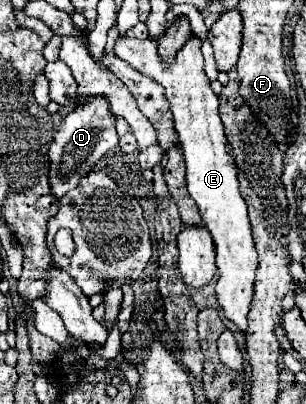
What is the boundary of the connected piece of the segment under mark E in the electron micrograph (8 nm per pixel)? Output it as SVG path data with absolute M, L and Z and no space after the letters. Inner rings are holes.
M196 37L188 39L188 43L176 53L174 61L168 63L158 54L157 43L145 40L147 41L118 38L114 53L126 63L130 63L138 73L152 77L164 87L164 97L170 103L178 141L186 157L188 193L196 201L202 221L206 223L216 245L216 265L220 273L216 283L216 297L220 307L224 309L224 315L232 323L236 323L246 335L248 311L254 297L258 253L252 241L248 209L238 189L236 171L230 163L230 155L226 153L226 137L222 133L224 125L218 111L218 95L210 89L210 81L204 73L200 41Z

